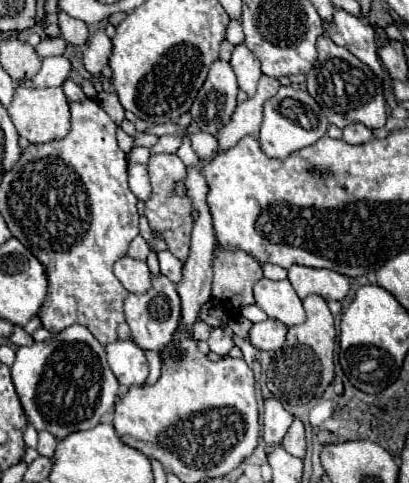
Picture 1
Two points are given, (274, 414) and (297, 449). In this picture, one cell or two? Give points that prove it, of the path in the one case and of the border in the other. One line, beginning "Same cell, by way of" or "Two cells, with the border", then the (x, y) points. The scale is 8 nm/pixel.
Two cells, with the border (282, 446), (283, 439), (285, 438), (285, 435), (287, 434), (289, 427), (291, 427), (291, 425), (293, 424), (294, 418)

